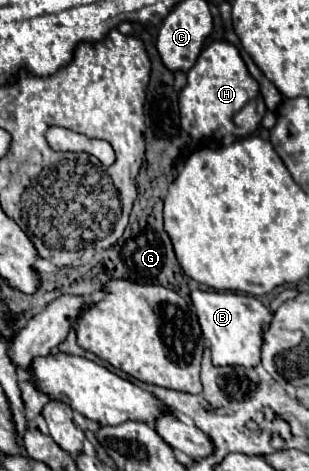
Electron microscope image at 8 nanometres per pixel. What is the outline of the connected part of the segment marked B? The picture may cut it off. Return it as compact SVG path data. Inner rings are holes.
M196 289L190 293L190 299L196 307L196 317L202 327L202 333L210 341L214 365L256 367L260 363L262 331L270 323L272 313L256 297L242 295L242 293L220 293L220 291Z

